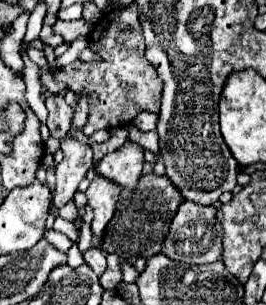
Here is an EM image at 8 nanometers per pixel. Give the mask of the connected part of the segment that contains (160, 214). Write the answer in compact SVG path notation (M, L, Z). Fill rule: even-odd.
M143 174L137 182L137 188L121 190L117 210L105 228L101 248L107 254L117 254L125 260L149 258L161 252L161 244L169 232L169 224L177 212L177 206L183 202L181 194L165 176Z

